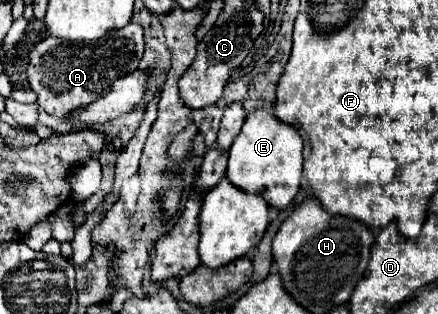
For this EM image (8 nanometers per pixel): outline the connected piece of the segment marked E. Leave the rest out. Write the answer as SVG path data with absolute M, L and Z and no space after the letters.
M268 110L248 112L240 134L230 148L226 178L232 186L248 194L260 194L268 206L286 210L298 194L302 180L302 138Z

